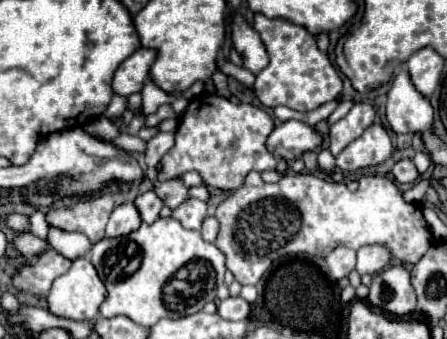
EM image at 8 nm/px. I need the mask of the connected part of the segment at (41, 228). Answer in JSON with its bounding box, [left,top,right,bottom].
[30,210,49,239]

